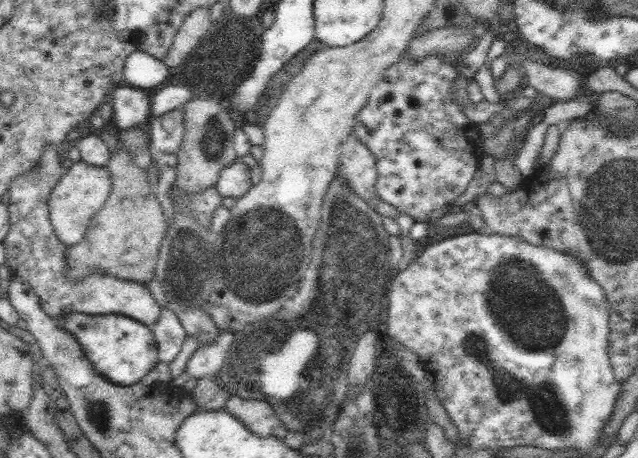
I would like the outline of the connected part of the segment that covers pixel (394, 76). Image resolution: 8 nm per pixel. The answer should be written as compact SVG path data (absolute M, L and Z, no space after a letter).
M404 51L402 52L400 60L398 60L393 67L385 69L385 74L382 76L382 79L380 79L371 90L368 104L355 116L356 118L354 118L352 134L370 149L376 159L378 179L376 180L375 188L378 195L382 200L396 207L400 213L411 216L414 221L428 223L427 217L434 211L447 209L447 212L450 212L450 208L452 208L455 200L459 199L460 195L464 194L464 191L468 189L470 181L474 179L476 169L478 169L483 156L486 155L483 147L484 140L480 134L478 124L470 120L470 118L466 116L466 113L464 113L463 107L455 101L453 92L455 91L455 82L458 77L459 72L457 71L456 64L444 54L430 54L417 63L413 63L413 61L410 60L410 56Z

